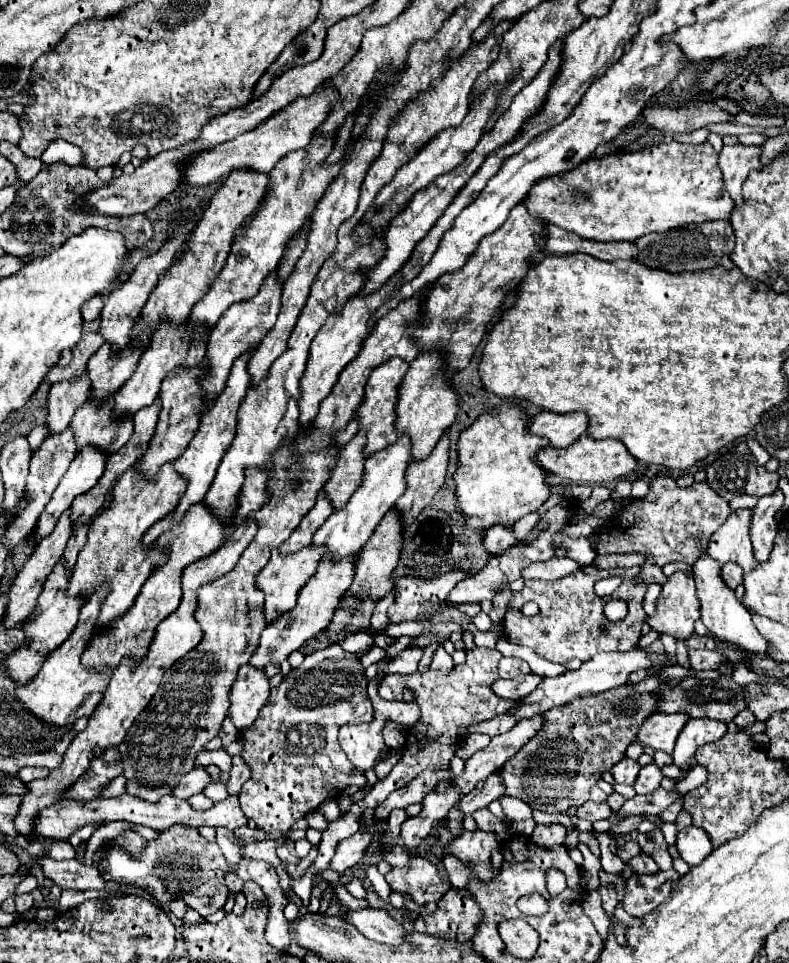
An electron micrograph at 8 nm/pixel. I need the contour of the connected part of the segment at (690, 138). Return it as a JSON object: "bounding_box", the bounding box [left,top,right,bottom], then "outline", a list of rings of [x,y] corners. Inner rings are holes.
{"bounding_box":[674,128,710,145],"outline":[[[702,128],[696,131],[693,131],[689,134],[677,134],[674,135],[674,140],[680,143],[688,143],[692,145],[697,145],[707,141],[710,132],[706,128]]]}

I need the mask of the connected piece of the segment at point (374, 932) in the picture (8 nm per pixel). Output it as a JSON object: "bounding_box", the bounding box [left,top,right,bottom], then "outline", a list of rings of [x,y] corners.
{"bounding_box":[344,907,408,945],"outline":[[[372,907],[358,909],[358,911],[348,913],[344,919],[352,923],[368,939],[378,941],[378,943],[400,945],[402,939],[408,935],[408,929],[384,909],[372,909]]]}

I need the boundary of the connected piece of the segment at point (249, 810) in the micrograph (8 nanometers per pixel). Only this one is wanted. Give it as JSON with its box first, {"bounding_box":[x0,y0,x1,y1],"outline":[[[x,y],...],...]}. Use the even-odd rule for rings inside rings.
{"bounding_box":[238,645,374,831],"outline":[[[328,645],[324,649],[306,655],[300,667],[292,669],[282,683],[272,689],[268,703],[264,705],[264,713],[260,719],[248,727],[248,731],[240,731],[238,737],[244,741],[242,757],[252,767],[252,777],[244,783],[240,791],[242,811],[248,819],[254,819],[258,829],[262,831],[288,831],[294,821],[302,819],[306,813],[320,807],[322,801],[338,797],[344,793],[346,787],[356,785],[358,789],[366,787],[364,771],[356,771],[352,763],[348,763],[344,751],[338,743],[338,729],[342,723],[368,723],[374,717],[372,703],[366,693],[366,679],[364,667],[360,665],[358,657],[346,653],[340,645]],[[316,733],[322,741],[320,749],[316,747]]]}

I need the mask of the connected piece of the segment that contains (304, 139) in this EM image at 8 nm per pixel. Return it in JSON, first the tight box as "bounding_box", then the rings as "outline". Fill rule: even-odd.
{"bounding_box":[184,89,338,187],"outline":[[[318,89],[312,95],[304,97],[304,99],[296,99],[292,103],[292,107],[284,107],[282,111],[274,113],[268,121],[264,121],[262,125],[258,125],[254,131],[242,133],[232,141],[220,143],[218,147],[210,149],[210,151],[202,151],[198,155],[192,157],[192,163],[186,165],[184,169],[184,183],[192,185],[192,187],[200,187],[200,185],[210,185],[216,183],[220,179],[226,179],[230,171],[234,169],[254,169],[260,173],[268,173],[272,171],[272,167],[288,153],[304,149],[310,145],[312,133],[316,131],[316,127],[320,127],[320,123],[326,119],[328,111],[334,107],[338,99],[338,93],[332,89]]]}

